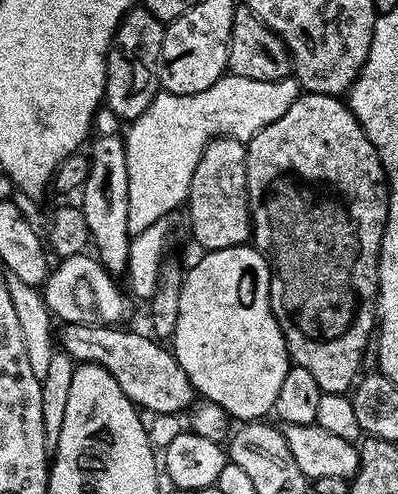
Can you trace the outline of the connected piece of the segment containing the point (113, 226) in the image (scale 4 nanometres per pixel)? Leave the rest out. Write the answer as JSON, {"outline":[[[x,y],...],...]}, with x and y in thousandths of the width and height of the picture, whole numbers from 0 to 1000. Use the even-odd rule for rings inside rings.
{"outline":[[[256,217],[241,227],[234,255],[249,271],[234,275],[231,298],[221,302],[221,354],[201,385],[201,421],[216,441],[241,522],[271,551],[299,557],[317,547],[332,482],[324,464],[324,346],[302,271],[307,245],[281,223]],[[299,261],[302,267],[294,271]]]}

